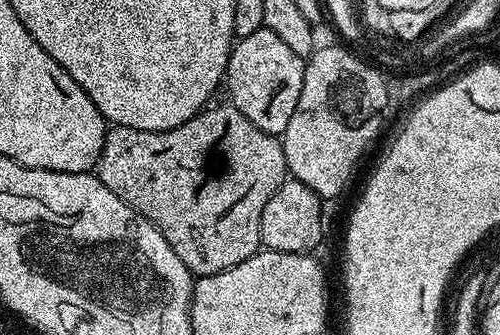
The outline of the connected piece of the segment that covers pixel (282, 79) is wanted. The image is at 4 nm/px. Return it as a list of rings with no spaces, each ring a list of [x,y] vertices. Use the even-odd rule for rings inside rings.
[[[262,28],[259,32],[251,32],[251,36],[243,36],[236,39],[233,51],[229,54],[229,63],[225,69],[224,85],[229,86],[228,101],[236,110],[243,112],[255,128],[259,128],[265,134],[280,136],[285,133],[287,123],[295,112],[295,104],[299,104],[299,92],[303,92],[303,72],[306,59],[295,56],[291,47],[283,44],[275,32]]]

